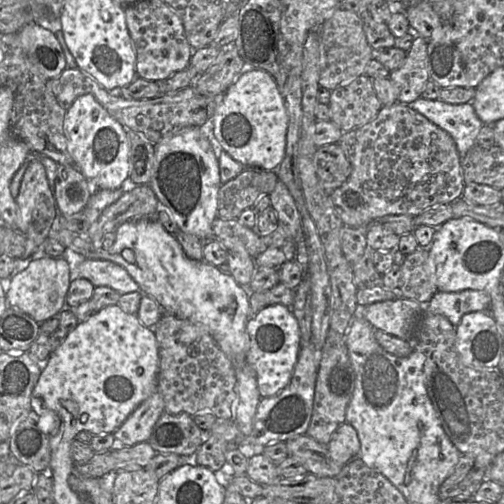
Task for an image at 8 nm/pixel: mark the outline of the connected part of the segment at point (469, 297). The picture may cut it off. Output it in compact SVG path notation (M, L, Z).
M462 290L436 292L425 304L424 311L445 316L456 327L461 318L470 312L485 311L490 306L490 295L484 291Z

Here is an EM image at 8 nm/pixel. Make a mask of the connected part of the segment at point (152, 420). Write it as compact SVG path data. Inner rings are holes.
M155 391L135 408L113 433L111 450L148 442L153 427L163 413L163 398L158 391Z

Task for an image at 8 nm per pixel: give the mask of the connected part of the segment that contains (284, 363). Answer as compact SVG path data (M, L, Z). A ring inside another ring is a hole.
M281 304L268 305L246 324L249 337L247 362L254 369L262 398L279 394L289 384L300 350L300 329L292 311Z

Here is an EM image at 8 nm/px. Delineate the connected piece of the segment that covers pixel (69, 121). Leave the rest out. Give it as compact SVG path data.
M91 94L77 97L66 110L64 135L74 165L96 189L121 188L129 180L130 145L127 129Z

